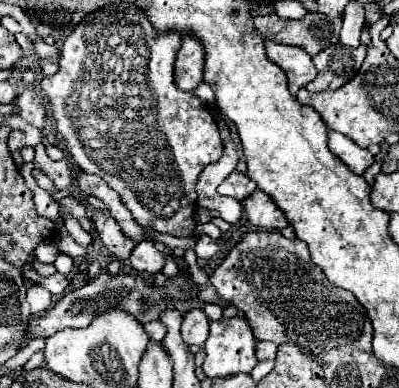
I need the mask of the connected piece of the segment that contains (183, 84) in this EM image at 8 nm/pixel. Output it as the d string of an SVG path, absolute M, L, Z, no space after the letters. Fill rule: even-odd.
M183 38L175 58L175 84L181 90L193 92L201 84L203 62L205 52L201 50L201 42L197 42L197 38Z

